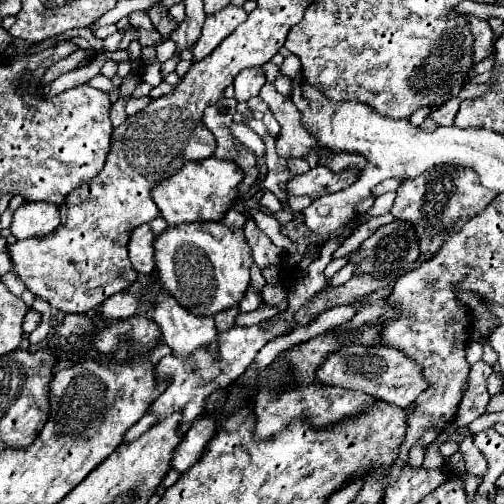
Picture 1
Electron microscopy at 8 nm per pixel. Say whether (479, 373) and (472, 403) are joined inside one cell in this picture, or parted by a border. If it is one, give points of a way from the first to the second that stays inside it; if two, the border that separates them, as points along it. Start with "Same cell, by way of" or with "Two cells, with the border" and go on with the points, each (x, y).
Same cell, by way of (473, 389)

